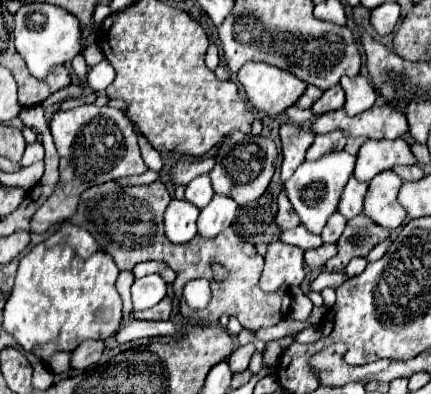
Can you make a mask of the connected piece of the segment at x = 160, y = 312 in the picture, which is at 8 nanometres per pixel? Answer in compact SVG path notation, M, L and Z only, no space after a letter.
M162 299L162 303L158 303L156 307L152 309L146 309L146 311L134 311L134 319L138 321L166 321L170 317L170 311L172 311L172 303L170 299Z

